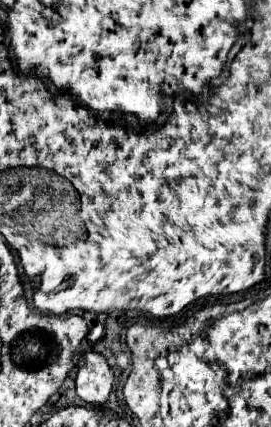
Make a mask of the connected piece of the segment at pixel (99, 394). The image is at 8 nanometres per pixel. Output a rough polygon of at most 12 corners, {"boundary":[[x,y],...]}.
{"boundary":[[87,352],[77,372],[77,394],[93,406],[111,394],[111,368]]}

